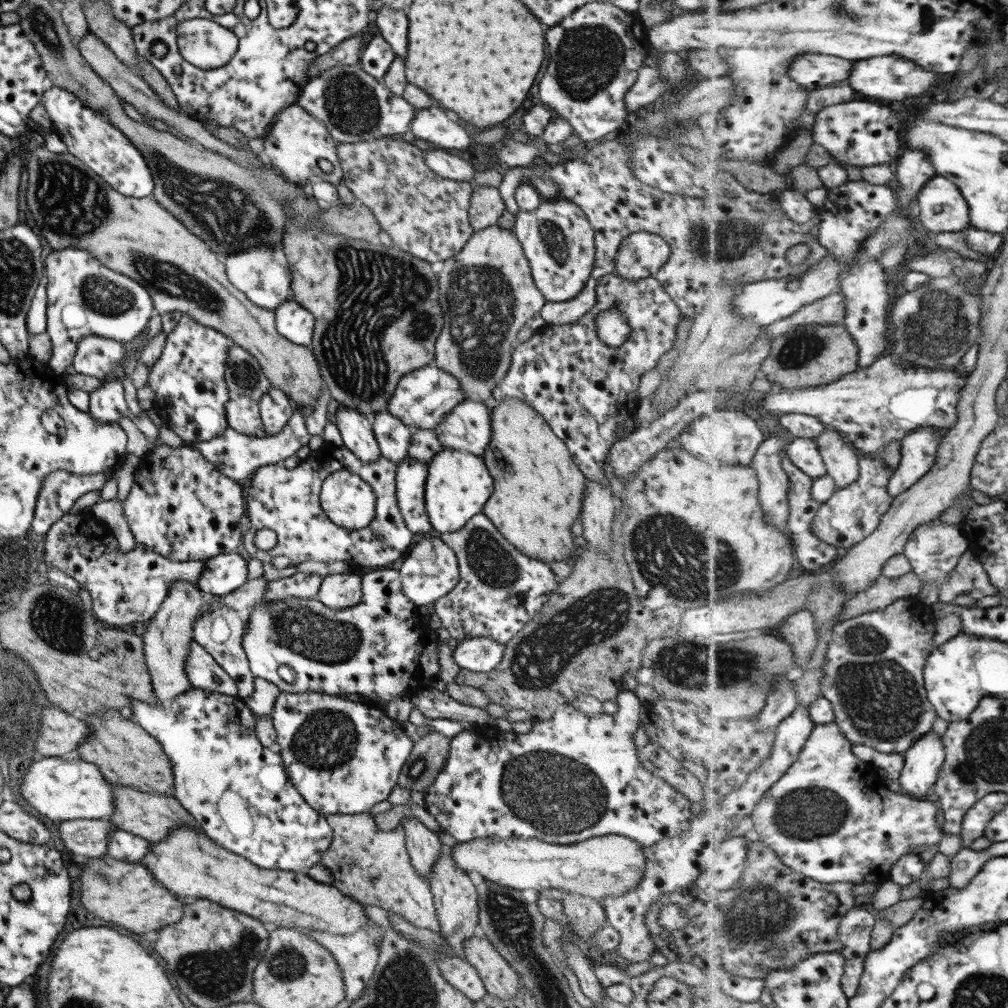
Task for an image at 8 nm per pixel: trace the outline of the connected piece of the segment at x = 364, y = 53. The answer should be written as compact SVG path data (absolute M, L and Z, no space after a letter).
M372 37L361 50L358 63L361 70L380 81L394 59L391 47L383 37Z

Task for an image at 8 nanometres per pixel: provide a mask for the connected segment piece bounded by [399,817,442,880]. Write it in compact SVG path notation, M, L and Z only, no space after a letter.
M405 817L399 825L404 832L405 849L410 863L428 880L432 864L439 858L442 844L436 834L415 817Z

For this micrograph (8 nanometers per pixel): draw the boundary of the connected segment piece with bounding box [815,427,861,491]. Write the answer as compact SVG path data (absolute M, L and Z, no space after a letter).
M826 428L816 439L819 450L822 452L827 475L831 475L836 482L838 491L850 484L853 484L860 475L860 457L861 453L855 446L847 440L846 436L835 428Z

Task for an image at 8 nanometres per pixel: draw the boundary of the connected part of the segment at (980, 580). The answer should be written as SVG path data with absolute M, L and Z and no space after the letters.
M968 549L961 555L955 570L950 572L950 579L940 590L939 600L944 603L951 602L967 587L970 587L970 591L973 591L977 598L999 593L973 549Z

